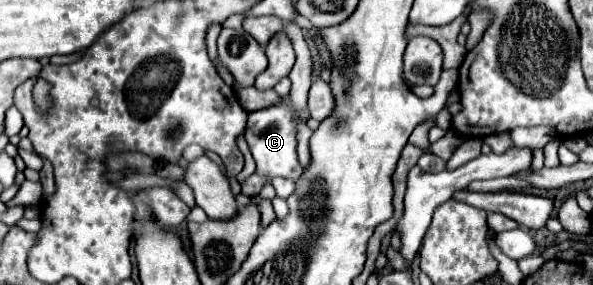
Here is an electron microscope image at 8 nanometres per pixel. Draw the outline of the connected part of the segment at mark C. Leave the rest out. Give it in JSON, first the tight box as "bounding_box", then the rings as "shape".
{"bounding_box":[241,103,301,195],"shape":[[[289,103],[273,105],[273,107],[267,107],[267,109],[259,109],[259,111],[249,113],[245,139],[249,143],[253,159],[257,163],[255,173],[241,183],[241,189],[243,189],[245,195],[259,195],[261,187],[269,181],[269,177],[279,175],[279,177],[287,177],[287,179],[297,179],[301,175],[301,165],[297,161],[297,151],[295,151],[295,145],[297,145],[295,123],[293,123]]]}

